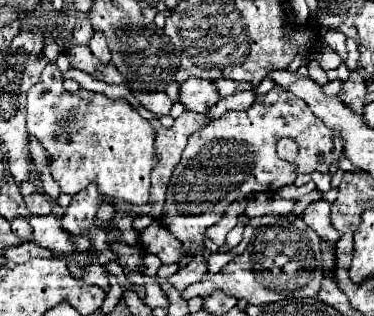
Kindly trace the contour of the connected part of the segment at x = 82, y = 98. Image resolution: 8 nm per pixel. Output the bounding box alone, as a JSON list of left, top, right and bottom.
[27,63,155,205]

